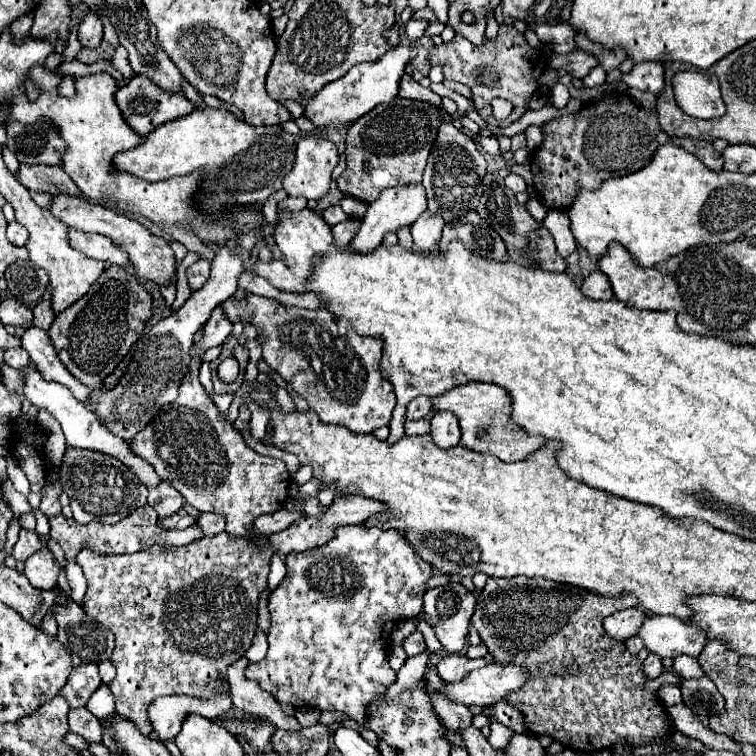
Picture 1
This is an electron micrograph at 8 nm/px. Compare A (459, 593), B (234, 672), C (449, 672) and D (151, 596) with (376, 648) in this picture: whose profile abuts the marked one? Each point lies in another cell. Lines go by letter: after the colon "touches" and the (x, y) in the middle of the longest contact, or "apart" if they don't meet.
A: touches (423, 600)
B: touches (258, 685)
C: apart
D: touches (323, 544)

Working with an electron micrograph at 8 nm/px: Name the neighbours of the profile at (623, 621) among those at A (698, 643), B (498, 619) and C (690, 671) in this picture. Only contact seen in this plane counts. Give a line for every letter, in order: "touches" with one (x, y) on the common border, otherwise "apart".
A: touches (641, 626)
B: touches (612, 614)
C: apart

